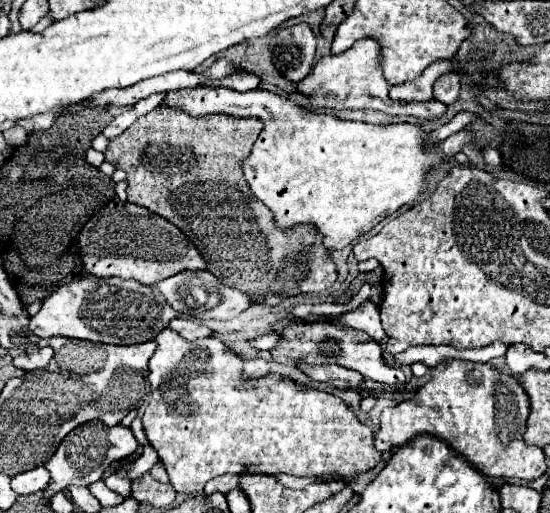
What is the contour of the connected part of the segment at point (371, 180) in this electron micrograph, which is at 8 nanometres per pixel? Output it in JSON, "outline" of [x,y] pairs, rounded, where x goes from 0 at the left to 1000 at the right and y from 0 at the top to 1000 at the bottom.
{"outline":[[[351,172],[322,175],[300,187],[300,207],[325,207],[347,226],[373,222],[416,222],[444,230],[467,226],[482,250],[467,277],[460,281],[456,300],[442,312],[442,343],[456,374],[496,413],[500,437],[511,448],[536,444],[544,437],[569,441],[587,460],[587,480],[595,487],[620,487],[660,456],[671,456],[693,429],[718,417],[733,398],[751,398],[762,378],[773,370],[776,331],[805,324],[820,312],[845,281],[856,277],[856,261],[838,253],[816,265],[809,277],[798,277],[776,288],[769,277],[780,257],[758,250],[755,242],[707,242],[682,246],[667,238],[631,238],[602,222],[573,222],[533,203],[518,183],[496,183],[485,175],[427,179],[416,172]]]}

